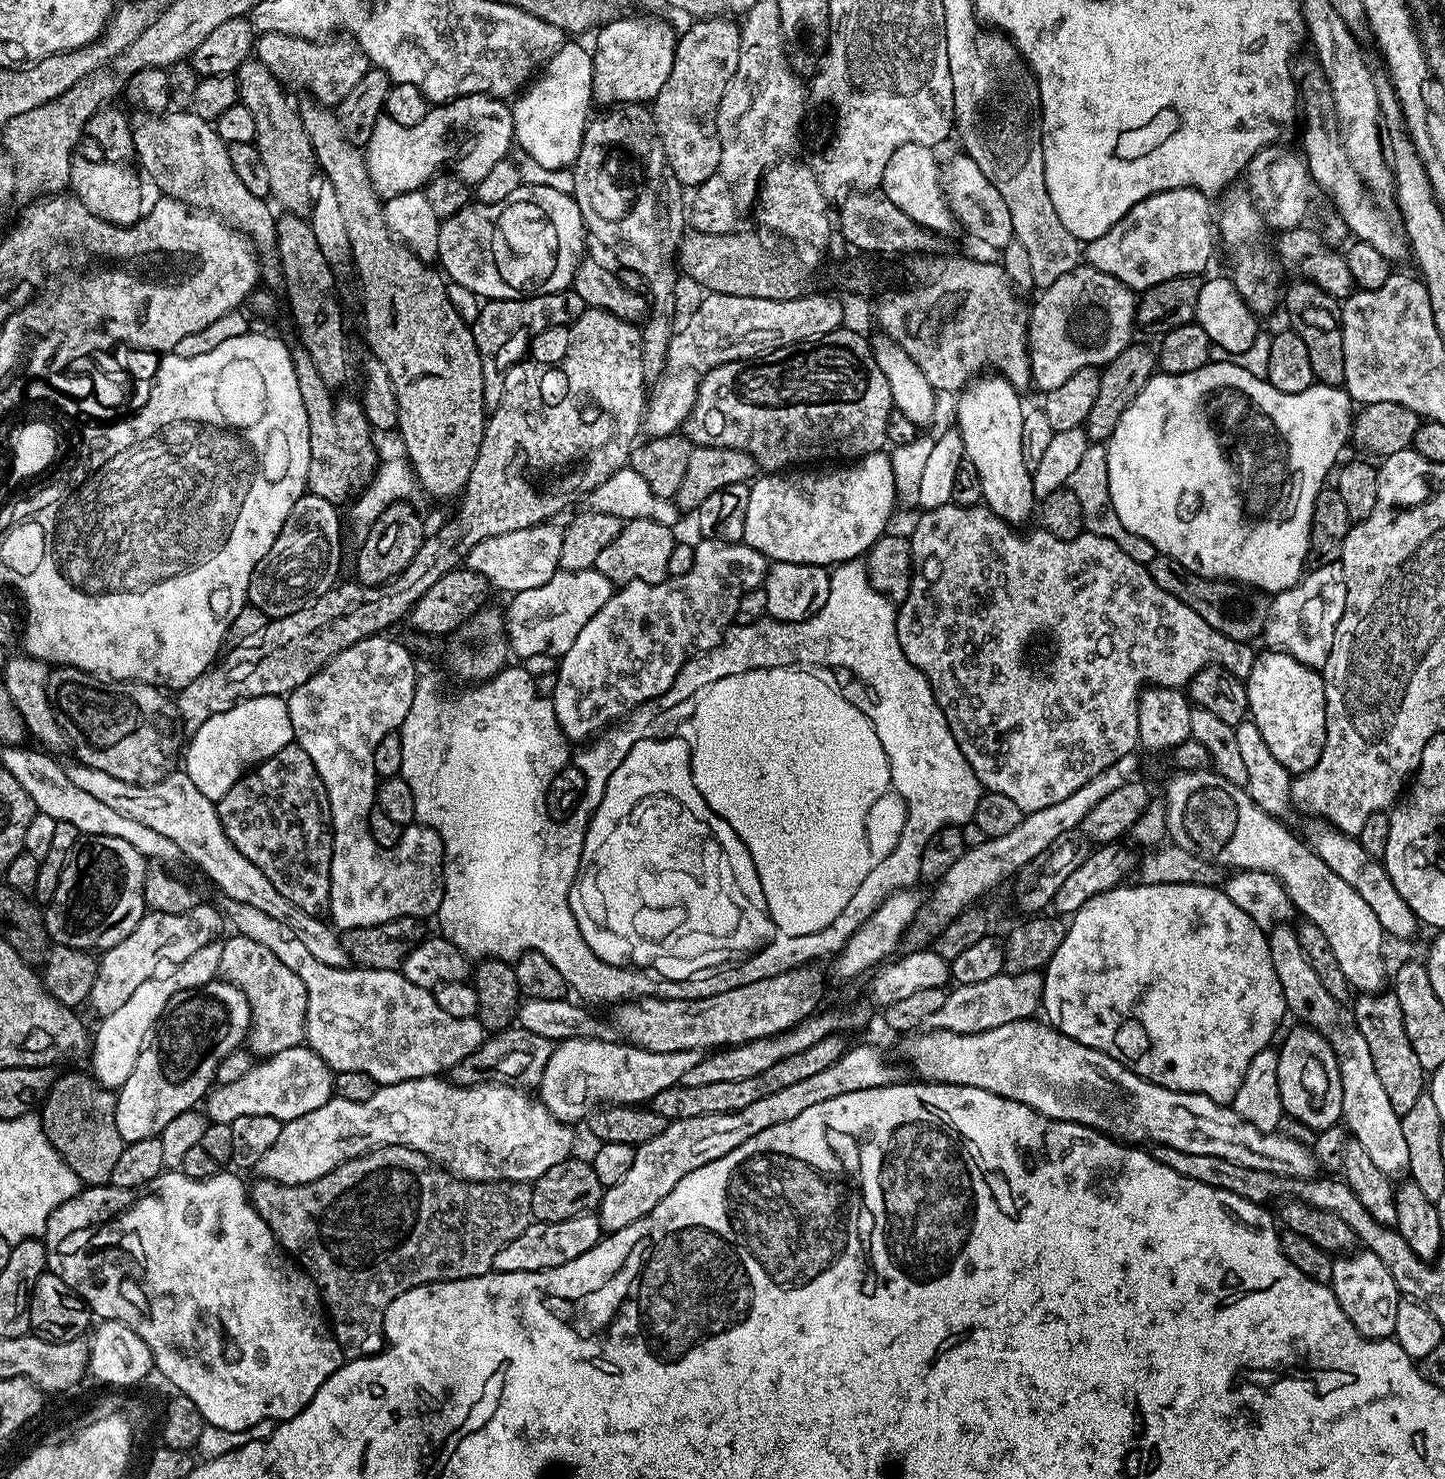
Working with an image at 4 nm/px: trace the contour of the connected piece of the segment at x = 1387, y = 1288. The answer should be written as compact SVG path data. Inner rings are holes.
M1360 1250L1355 1254L1344 1254L1333 1259L1330 1287L1346 1318L1354 1322L1354 1326L1367 1340L1387 1340L1394 1337L1394 1324L1398 1319L1402 1294L1394 1278L1390 1278L1390 1270L1382 1266L1373 1252Z

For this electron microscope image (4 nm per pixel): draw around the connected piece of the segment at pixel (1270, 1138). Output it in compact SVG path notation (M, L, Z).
M1029 1018L1006 1022L1006 1026L994 1026L994 1030L982 1030L974 1034L924 1030L911 1037L913 1040L908 1048L908 1056L916 1063L925 1081L990 1090L1002 1098L1022 1102L1051 1120L1085 1124L1121 1142L1140 1146L1145 1143L1143 1140L1153 1140L1156 1146L1182 1150L1186 1154L1210 1154L1210 1158L1226 1158L1226 1162L1238 1162L1238 1166L1254 1166L1254 1170L1291 1176L1294 1180L1311 1180L1317 1175L1316 1153L1303 1140L1296 1140L1279 1131L1258 1130L1258 1126L1246 1122L1229 1105L1214 1102L1201 1092L1179 1092L1143 1080L1105 1052L1082 1046L1082 1042L1062 1034L1051 1024L1039 1024L1038 1021Z

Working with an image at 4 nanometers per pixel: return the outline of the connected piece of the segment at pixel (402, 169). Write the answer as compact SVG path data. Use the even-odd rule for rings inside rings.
M459 96L446 104L429 107L426 118L418 126L400 126L387 114L380 115L366 147L366 159L370 170L370 180L380 199L396 200L404 198L407 192L416 192L442 171L450 171L462 177L470 186L474 186L493 166L509 155L508 147L513 147L512 109L503 99L495 96Z

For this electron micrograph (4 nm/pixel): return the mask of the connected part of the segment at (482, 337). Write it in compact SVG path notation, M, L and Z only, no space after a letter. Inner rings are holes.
M571 290L542 294L541 296L521 296L519 300L490 300L481 303L476 323L471 325L478 354L482 358L482 390L485 409L491 410L500 404L504 389L509 383L507 372L519 362L528 348L528 339L552 328L555 324L573 324L586 311L586 305L578 294Z

